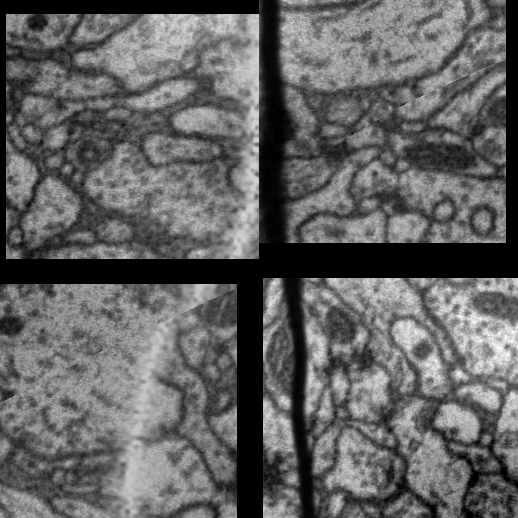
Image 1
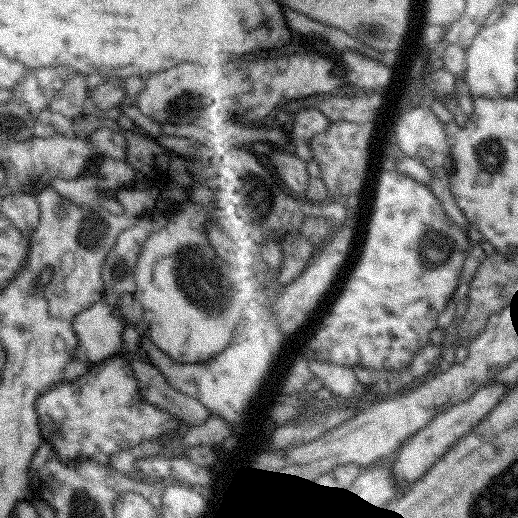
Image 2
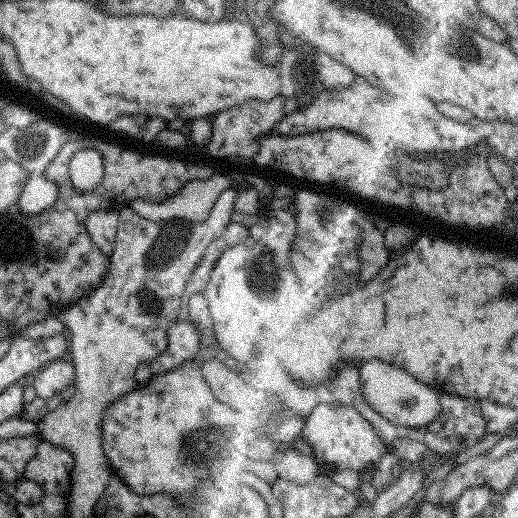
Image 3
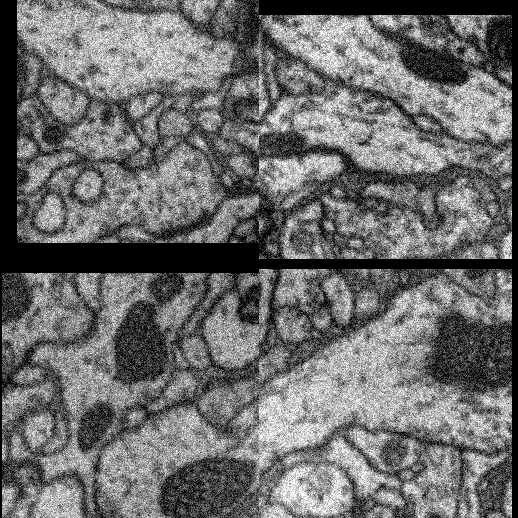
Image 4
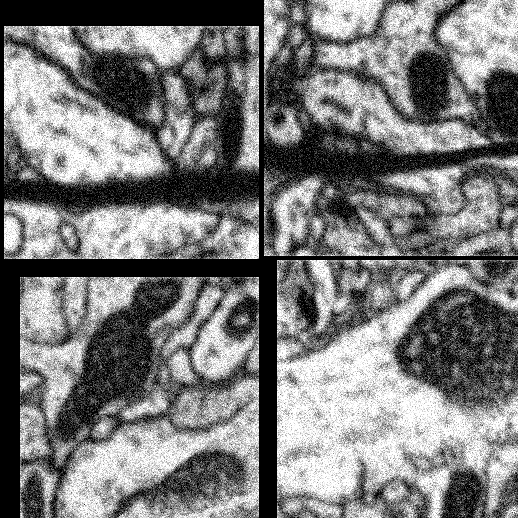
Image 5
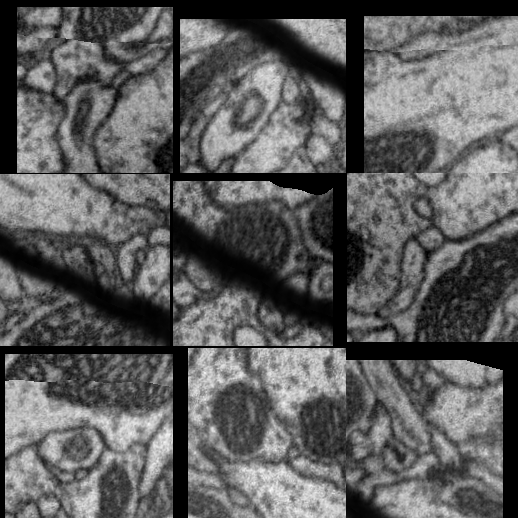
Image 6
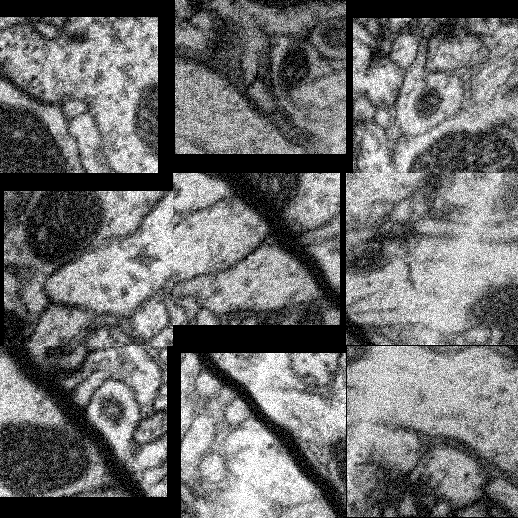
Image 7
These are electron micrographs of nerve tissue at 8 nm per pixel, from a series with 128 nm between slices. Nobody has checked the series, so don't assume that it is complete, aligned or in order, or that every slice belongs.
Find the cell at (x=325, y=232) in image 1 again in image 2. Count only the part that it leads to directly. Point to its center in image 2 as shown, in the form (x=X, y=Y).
(x=29, y=318)

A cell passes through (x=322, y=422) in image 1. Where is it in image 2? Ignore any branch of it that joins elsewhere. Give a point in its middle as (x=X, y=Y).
(x=248, y=381)

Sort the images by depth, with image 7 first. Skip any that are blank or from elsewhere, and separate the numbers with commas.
7, 6, 5, 4, 3, 2, 1

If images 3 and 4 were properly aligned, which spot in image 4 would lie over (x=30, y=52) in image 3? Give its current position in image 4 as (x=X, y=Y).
(x=37, y=32)

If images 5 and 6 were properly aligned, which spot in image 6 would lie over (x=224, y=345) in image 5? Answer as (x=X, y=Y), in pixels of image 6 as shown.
(x=225, y=149)

